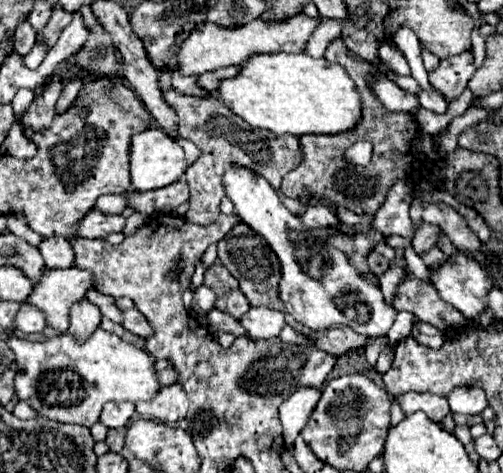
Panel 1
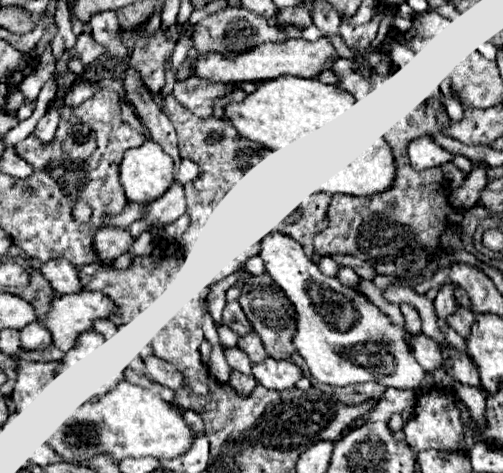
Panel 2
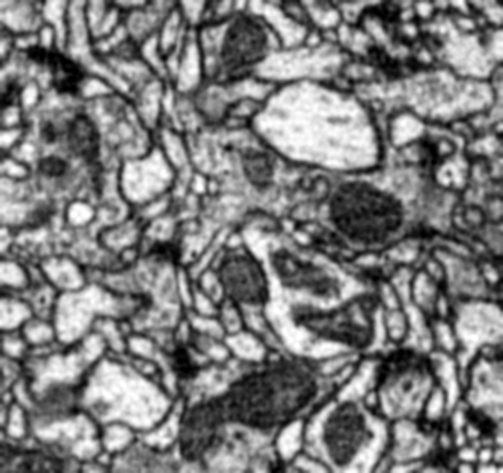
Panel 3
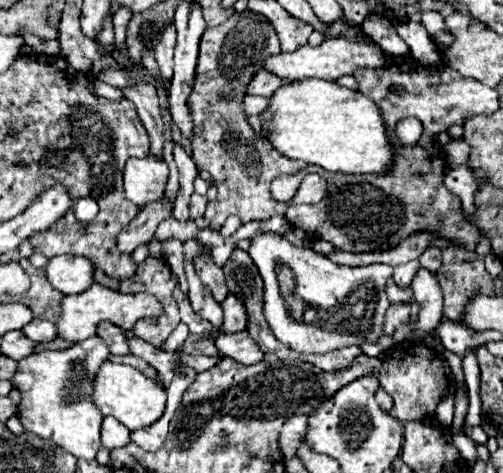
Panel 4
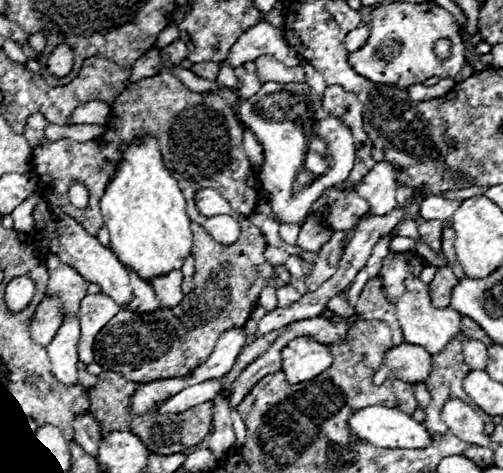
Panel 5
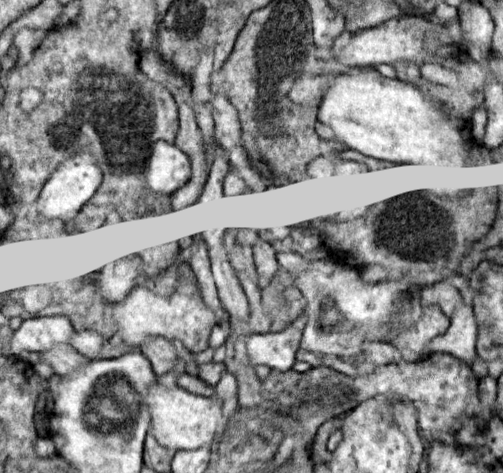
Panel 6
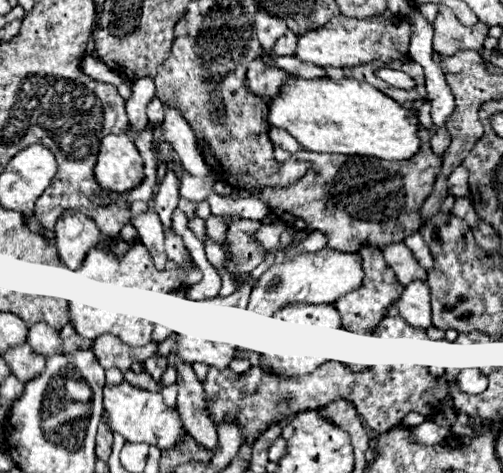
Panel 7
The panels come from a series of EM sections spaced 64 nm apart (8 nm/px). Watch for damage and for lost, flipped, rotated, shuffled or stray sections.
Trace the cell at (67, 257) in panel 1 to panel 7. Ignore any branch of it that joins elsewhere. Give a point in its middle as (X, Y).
(75, 233)

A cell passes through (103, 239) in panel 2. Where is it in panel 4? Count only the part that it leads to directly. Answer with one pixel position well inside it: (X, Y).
(142, 230)

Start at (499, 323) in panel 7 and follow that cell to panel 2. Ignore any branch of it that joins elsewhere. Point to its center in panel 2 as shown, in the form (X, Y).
(485, 297)

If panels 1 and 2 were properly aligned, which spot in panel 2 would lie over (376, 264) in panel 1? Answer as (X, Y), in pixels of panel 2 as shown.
(398, 320)

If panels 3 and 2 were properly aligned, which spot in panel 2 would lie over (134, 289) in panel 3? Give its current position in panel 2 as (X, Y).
(139, 294)

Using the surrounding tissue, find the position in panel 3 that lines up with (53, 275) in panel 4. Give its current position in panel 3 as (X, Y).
(52, 274)

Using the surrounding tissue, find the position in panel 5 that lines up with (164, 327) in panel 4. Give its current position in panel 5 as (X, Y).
(404, 259)

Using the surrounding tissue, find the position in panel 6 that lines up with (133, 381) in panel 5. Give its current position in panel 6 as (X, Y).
(249, 17)

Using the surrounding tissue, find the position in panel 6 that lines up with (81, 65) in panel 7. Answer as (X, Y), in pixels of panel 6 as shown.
(141, 61)

